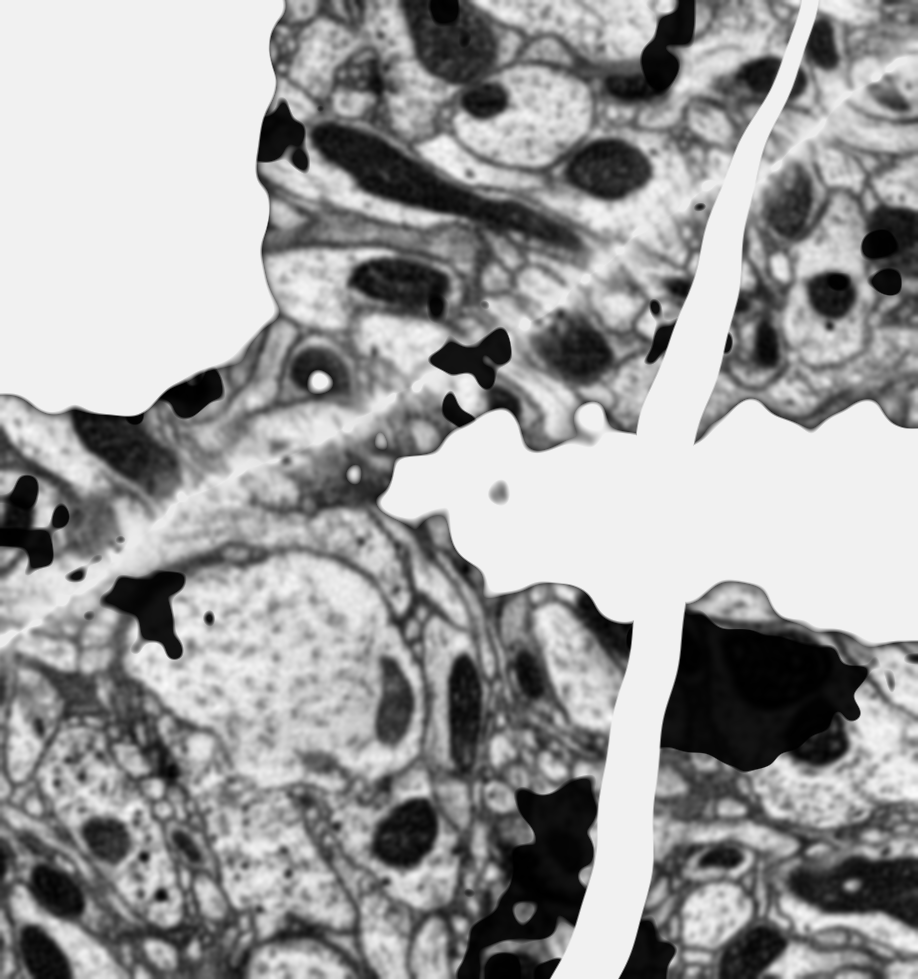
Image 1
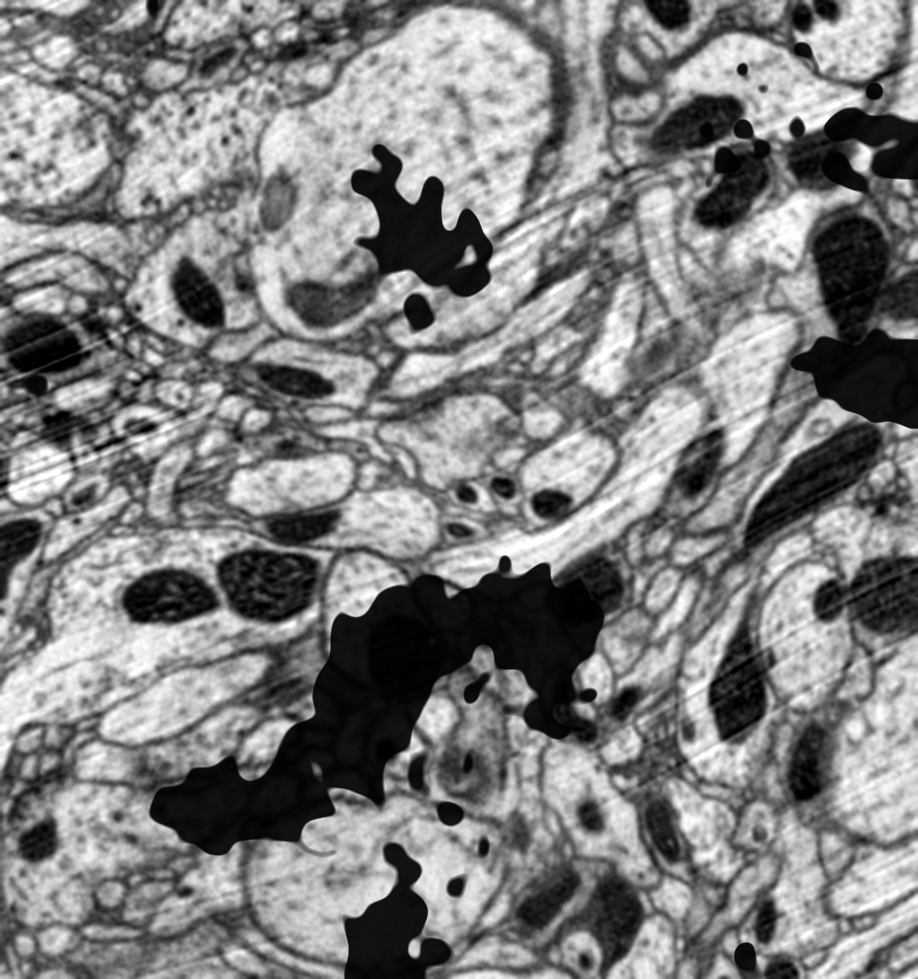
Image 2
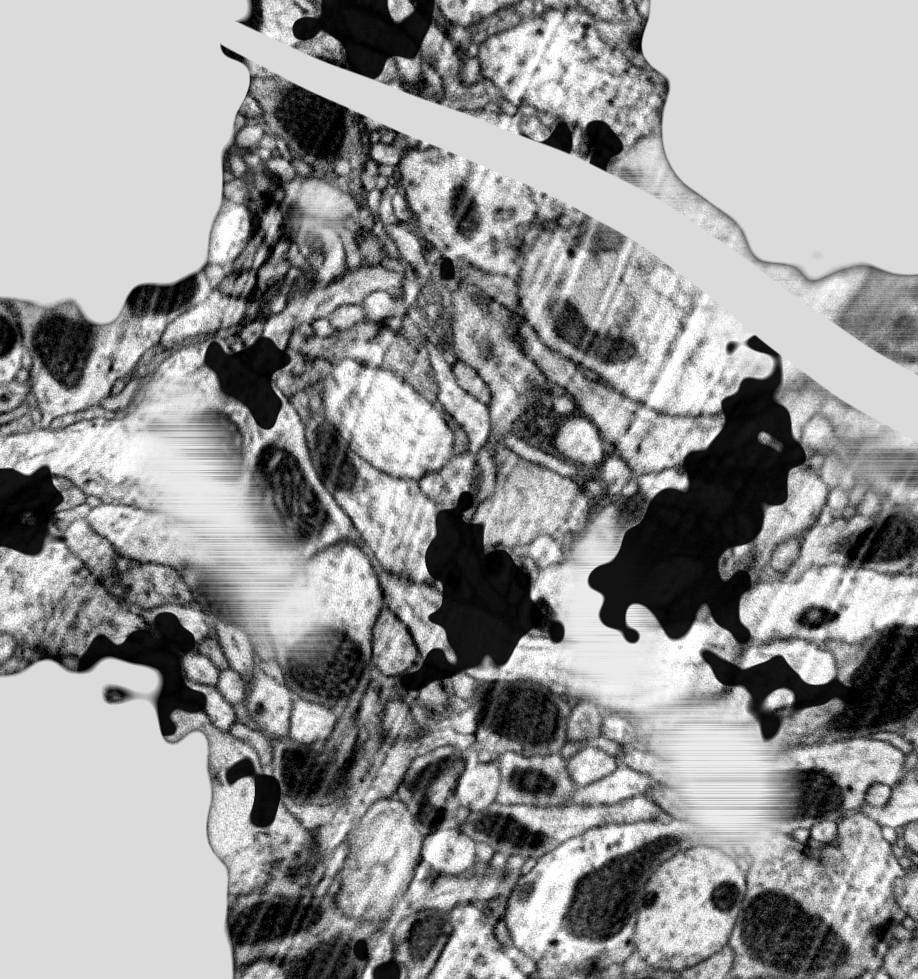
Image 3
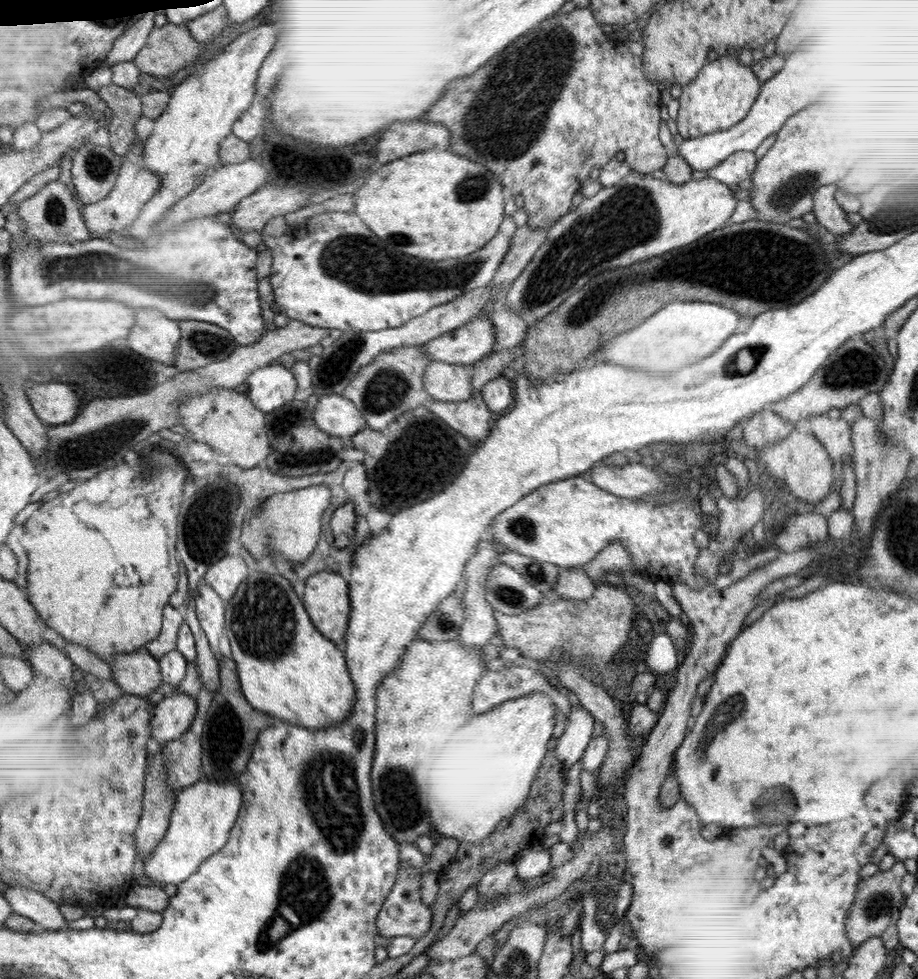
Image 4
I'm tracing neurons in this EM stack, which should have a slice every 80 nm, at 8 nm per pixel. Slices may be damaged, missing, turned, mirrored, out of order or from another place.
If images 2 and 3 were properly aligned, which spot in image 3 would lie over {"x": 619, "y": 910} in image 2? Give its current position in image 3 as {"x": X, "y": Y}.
{"x": 325, "y": 972}

